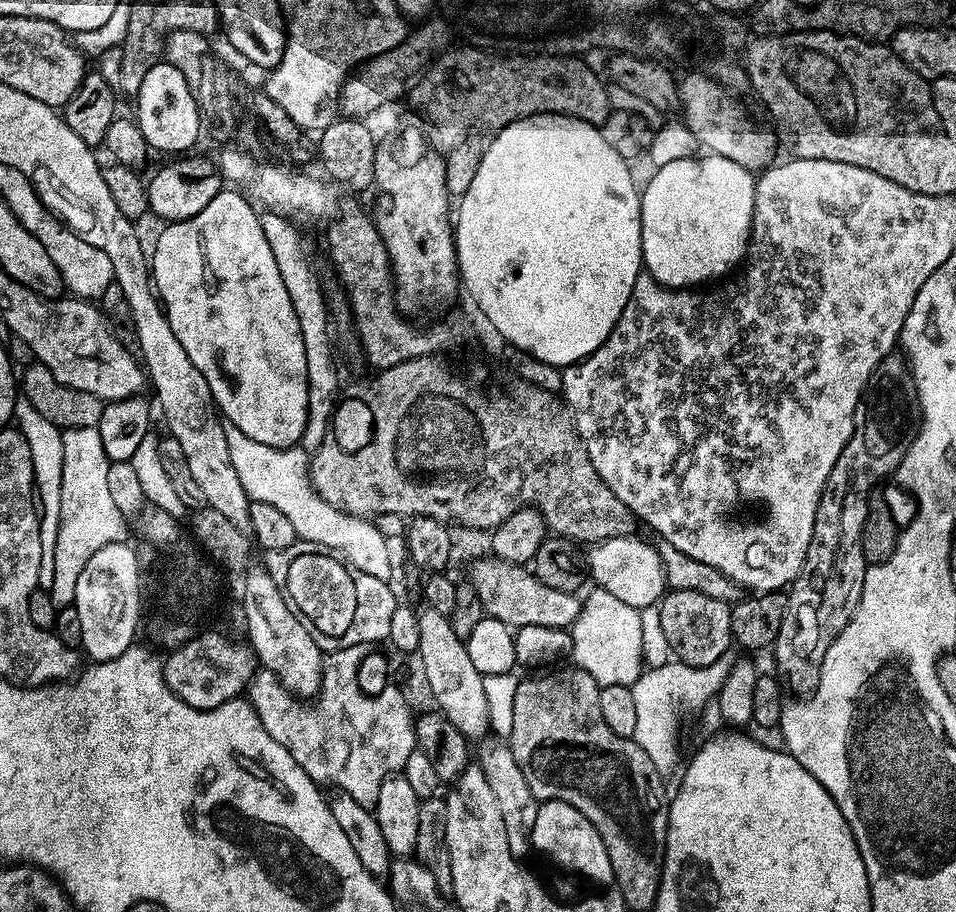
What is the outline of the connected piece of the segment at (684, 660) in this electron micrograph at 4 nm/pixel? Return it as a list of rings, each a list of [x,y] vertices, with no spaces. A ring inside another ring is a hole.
[[[668,590],[658,607],[666,642],[670,642],[672,656],[679,663],[704,670],[711,664],[718,663],[727,654],[728,647],[733,647],[729,601],[706,598],[706,594],[698,594],[694,590]]]

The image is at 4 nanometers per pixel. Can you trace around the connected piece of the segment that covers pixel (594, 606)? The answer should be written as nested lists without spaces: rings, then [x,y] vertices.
[[[593,587],[591,591],[588,597],[586,595],[583,597],[578,618],[570,629],[571,659],[575,667],[589,672],[601,686],[606,684],[631,686],[636,683],[645,667],[640,609],[626,606],[626,602],[614,598],[614,594],[606,594],[606,590],[601,588]]]

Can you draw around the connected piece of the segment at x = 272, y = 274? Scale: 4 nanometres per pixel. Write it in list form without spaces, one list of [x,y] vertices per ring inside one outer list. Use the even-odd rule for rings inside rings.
[[[222,190],[194,218],[173,220],[166,223],[162,236],[158,238],[158,248],[150,259],[152,283],[162,307],[168,313],[168,321],[182,342],[186,354],[190,354],[190,362],[198,370],[202,370],[202,378],[206,378],[206,386],[210,386],[212,399],[216,401],[217,409],[224,420],[234,422],[246,438],[254,438],[254,442],[262,442],[275,448],[295,448],[300,443],[308,421],[308,375],[306,374],[306,350],[308,344],[304,340],[305,329],[302,321],[290,302],[290,294],[286,294],[286,282],[282,282],[282,274],[278,274],[278,262],[274,262],[274,254],[270,250],[270,242],[266,242],[266,234],[262,234],[260,212],[254,207],[247,196],[236,190]]]

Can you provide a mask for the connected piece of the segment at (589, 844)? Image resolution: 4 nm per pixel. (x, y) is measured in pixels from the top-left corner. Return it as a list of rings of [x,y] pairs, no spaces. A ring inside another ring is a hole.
[[[546,800],[541,803],[538,810],[538,818],[534,821],[534,830],[532,831],[532,847],[538,853],[549,856],[560,868],[565,868],[568,872],[577,872],[580,876],[589,876],[592,880],[597,880],[600,884],[611,885],[616,879],[614,870],[610,866],[610,854],[606,854],[606,842],[602,842],[602,834],[594,830],[590,818],[586,818],[574,806],[570,806],[561,800]]]

